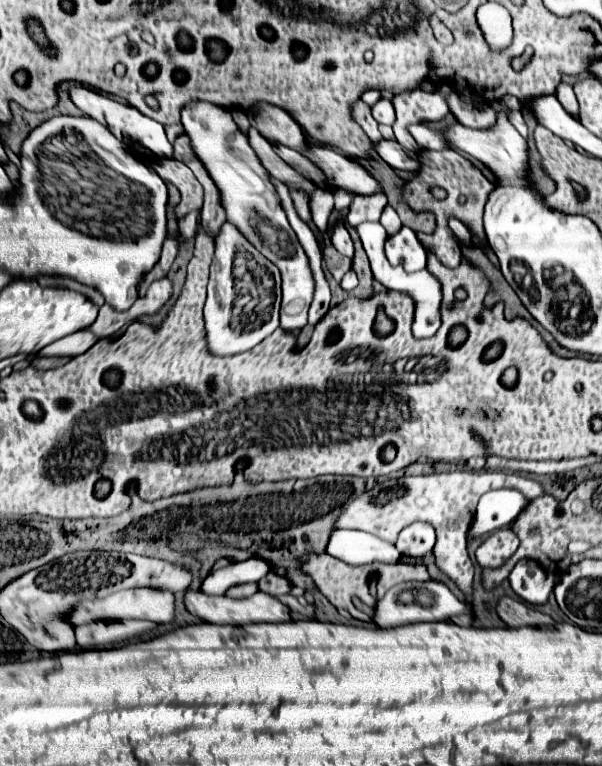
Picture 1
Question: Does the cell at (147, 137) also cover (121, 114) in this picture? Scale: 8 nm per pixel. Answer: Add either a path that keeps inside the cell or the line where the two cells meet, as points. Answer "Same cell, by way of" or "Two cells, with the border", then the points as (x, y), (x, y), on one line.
Same cell, by way of (135, 122)

